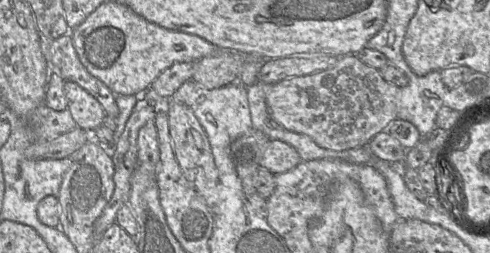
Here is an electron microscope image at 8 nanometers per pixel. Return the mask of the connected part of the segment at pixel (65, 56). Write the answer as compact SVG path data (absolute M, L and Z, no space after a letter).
M71 31L50 43L51 72L59 74L65 81L72 81L91 94L103 107L106 115L116 118L119 109L116 104L116 95L99 79L92 76L83 66L74 48Z

